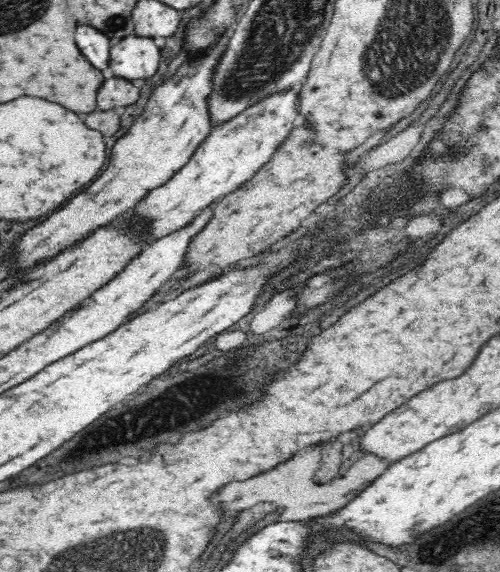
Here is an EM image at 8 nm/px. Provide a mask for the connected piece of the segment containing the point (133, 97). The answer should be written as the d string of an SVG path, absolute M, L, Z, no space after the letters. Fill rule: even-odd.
M108 79L98 91L98 109L112 111L118 107L130 107L138 101L140 89L125 79Z

